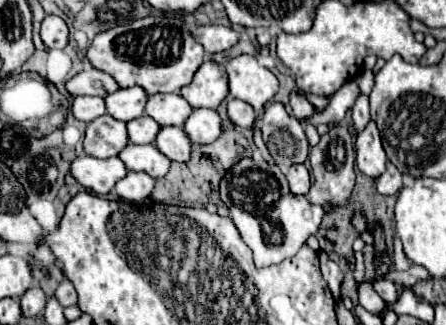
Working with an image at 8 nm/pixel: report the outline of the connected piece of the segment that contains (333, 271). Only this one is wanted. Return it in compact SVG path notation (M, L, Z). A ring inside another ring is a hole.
M319 249L319 267L321 267L321 275L327 281L331 295L335 297L335 301L339 301L341 297L341 283L343 283L343 271L339 269L339 265L335 261L329 259L329 255Z

